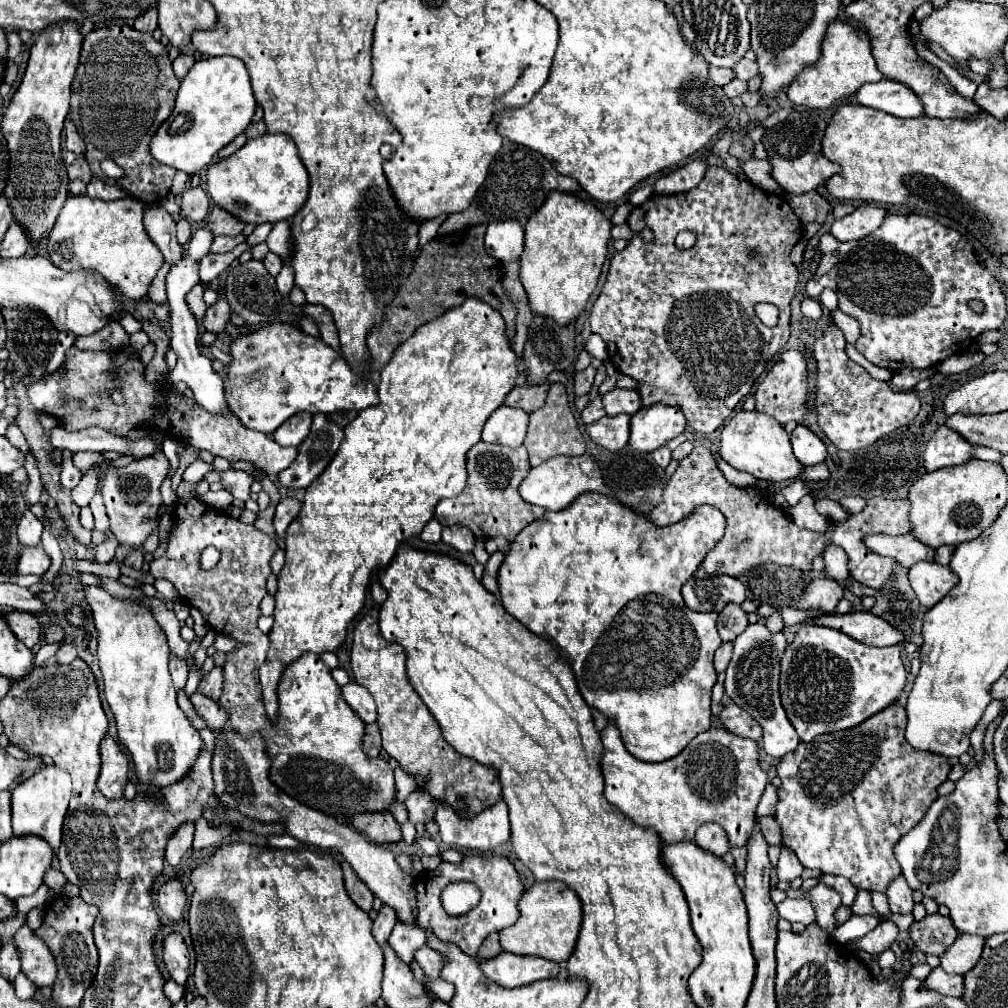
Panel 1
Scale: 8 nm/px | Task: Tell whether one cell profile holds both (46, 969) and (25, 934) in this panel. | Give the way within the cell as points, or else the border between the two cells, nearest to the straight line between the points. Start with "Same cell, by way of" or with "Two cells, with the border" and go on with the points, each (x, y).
Same cell, by way of (46, 965)

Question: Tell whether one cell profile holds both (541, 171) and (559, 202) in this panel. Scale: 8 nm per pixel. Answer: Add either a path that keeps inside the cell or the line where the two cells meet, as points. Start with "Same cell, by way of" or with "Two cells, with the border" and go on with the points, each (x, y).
Two cells, with the border (524, 227), (527, 225), (528, 219), (543, 208), (547, 198), (551, 196), (551, 192), (577, 196)

